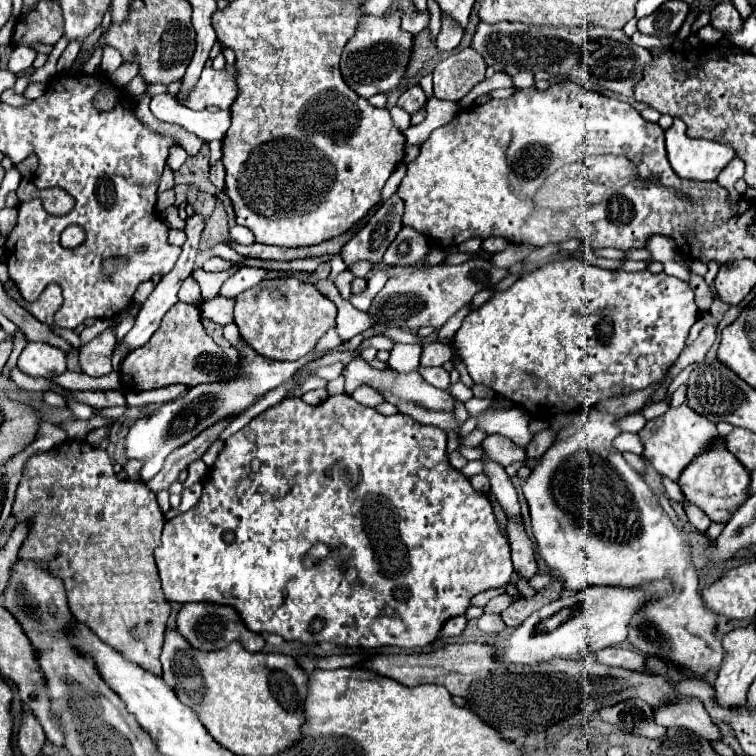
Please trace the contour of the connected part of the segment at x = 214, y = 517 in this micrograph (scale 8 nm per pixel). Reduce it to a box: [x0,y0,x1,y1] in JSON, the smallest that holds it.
[155,394,513,650]

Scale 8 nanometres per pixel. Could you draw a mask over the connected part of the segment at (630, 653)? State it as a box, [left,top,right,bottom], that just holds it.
[595,646,645,670]

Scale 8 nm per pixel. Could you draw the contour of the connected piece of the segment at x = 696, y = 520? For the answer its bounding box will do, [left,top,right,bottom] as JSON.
[685,506,711,532]

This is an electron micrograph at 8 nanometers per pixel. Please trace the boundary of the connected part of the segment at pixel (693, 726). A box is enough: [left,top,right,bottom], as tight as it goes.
[655,700,721,742]

